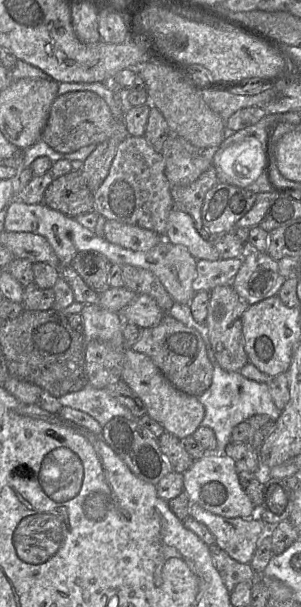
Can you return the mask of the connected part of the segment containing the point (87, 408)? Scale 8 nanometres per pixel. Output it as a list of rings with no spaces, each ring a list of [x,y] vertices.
[[[87,385],[77,392],[58,398],[62,406],[68,406],[92,416],[102,427],[114,417],[138,420],[128,408],[111,396],[106,389]]]

